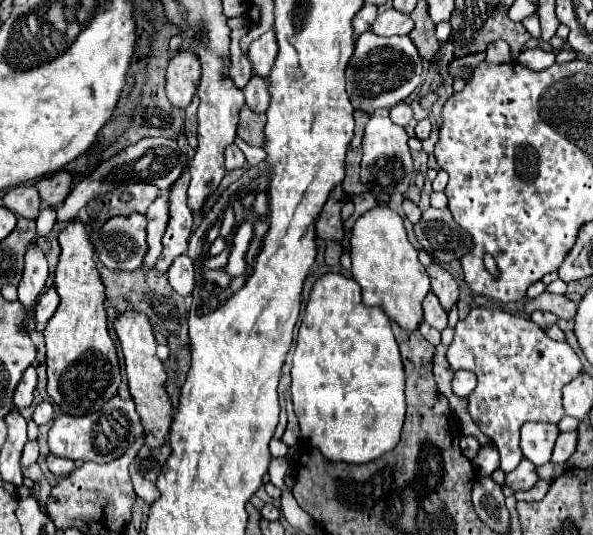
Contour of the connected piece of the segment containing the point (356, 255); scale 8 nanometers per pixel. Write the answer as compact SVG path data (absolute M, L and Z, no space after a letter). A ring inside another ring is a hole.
M388 206L368 210L354 222L350 246L352 274L362 286L364 302L368 306L380 306L402 328L418 330L422 322L422 298L430 290L430 278L418 260L418 250L408 242L400 214Z

